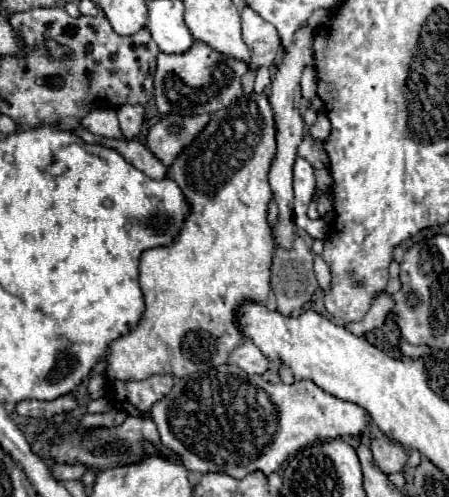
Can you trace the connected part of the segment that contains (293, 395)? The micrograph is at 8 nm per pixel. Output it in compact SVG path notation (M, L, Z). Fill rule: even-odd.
M229 363L177 379L171 393L153 405L151 419L159 427L161 445L177 453L189 471L221 471L235 479L255 469L271 475L287 455L317 439L361 435L367 429L367 413L359 405L325 393L313 381L273 385Z

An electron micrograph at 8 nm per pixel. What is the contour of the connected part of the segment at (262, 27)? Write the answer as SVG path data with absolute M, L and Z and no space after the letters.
M245 7L241 11L241 21L243 21L243 39L251 51L251 69L259 67L271 67L275 63L275 57L281 47L281 39L277 29L261 19L255 11Z

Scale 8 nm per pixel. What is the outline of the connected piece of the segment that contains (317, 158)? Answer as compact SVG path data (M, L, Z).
M305 135L299 149L297 149L297 155L307 159L315 169L327 169L329 167L329 159L325 155L325 147L321 141Z

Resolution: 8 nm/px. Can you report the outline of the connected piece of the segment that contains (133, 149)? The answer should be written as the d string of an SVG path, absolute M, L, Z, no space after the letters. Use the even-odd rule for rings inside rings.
M78 127L72 131L75 135L87 143L93 143L93 145L103 145L103 147L109 147L109 149L115 149L117 153L121 153L133 167L137 167L139 171L143 171L147 177L151 179L163 179L165 173L167 173L167 167L161 165L153 155L151 151L139 143L139 141L127 141L127 139L105 139L105 137L95 137L91 135L89 131L85 131L83 127Z

